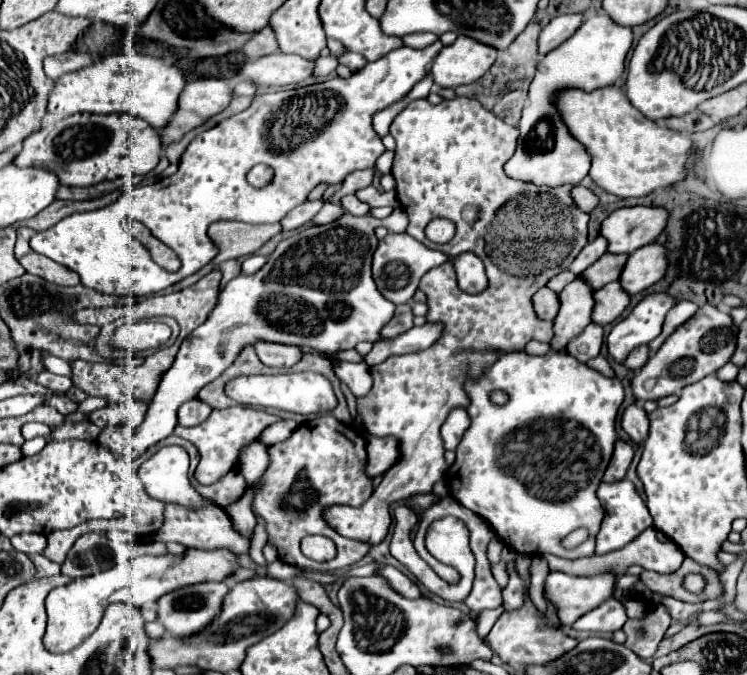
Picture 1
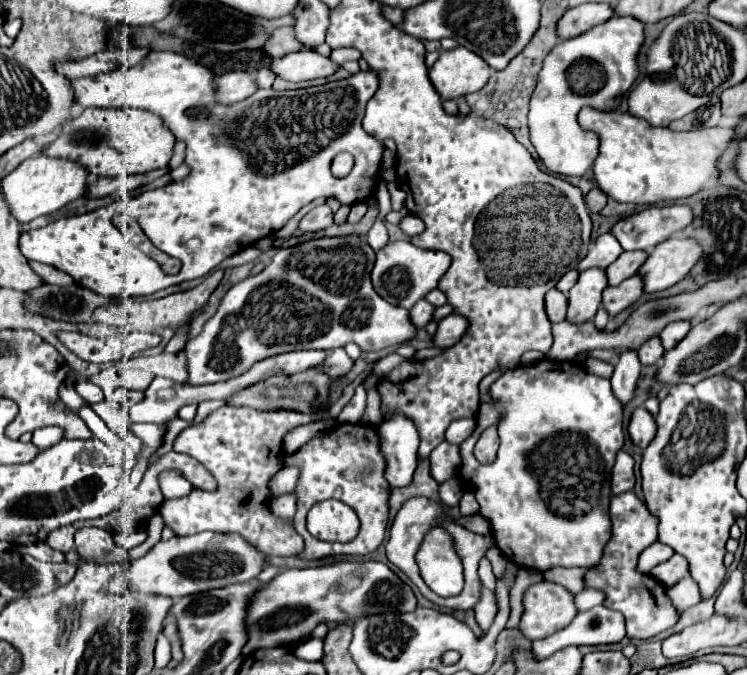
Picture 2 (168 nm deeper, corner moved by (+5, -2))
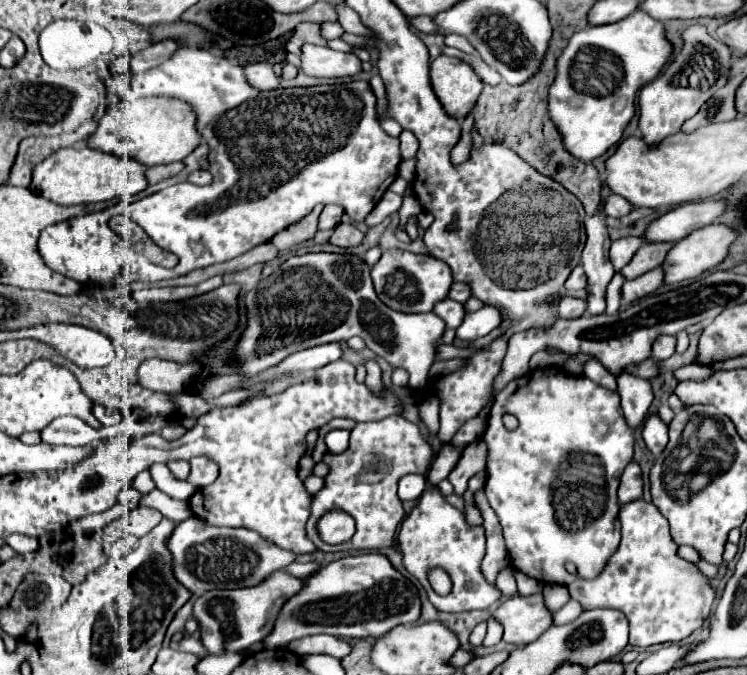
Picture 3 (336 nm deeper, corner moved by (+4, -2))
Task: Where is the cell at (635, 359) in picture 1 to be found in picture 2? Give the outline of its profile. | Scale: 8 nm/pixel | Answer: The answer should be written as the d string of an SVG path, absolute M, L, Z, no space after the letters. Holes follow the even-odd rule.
M654 336L654 338L646 340L646 342L640 346L640 350L638 350L638 358L640 358L642 366L658 364L658 360L662 358L662 354L664 354L664 348L662 348L662 344L660 344L660 338L658 338L658 336Z

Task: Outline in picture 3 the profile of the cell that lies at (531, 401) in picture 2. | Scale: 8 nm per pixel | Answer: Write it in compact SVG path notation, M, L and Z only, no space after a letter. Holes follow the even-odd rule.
M561 368L531 370L497 394L483 440L489 446L485 492L503 526L511 566L543 584L569 586L577 578L597 578L619 548L617 488L625 466L633 460L633 432L627 428L619 408L619 394L595 384L587 376L565 376ZM503 414L513 414L519 420L519 428L509 432L503 426ZM597 426L607 426L607 432L597 434ZM567 560L577 566L577 574L567 574Z

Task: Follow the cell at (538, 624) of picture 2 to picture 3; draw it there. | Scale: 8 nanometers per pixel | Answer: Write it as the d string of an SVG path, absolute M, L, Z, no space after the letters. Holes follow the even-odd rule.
M541 594L509 598L499 608L493 610L493 618L503 626L503 642L515 644L515 646L529 644L531 640L539 638L539 634L543 634L551 626L551 612L545 608Z

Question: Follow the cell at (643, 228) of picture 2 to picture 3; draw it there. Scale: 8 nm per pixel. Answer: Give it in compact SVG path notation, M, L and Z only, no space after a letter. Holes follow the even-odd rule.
M703 200L703 202L691 202L691 204L677 206L675 210L657 218L647 228L645 240L677 242L689 236L691 232L713 224L719 216L723 216L725 210L727 210L727 204L723 200Z

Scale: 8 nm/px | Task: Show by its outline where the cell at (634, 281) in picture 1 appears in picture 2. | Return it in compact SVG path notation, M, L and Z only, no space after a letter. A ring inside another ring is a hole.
M672 236L658 244L644 264L638 270L638 276L644 282L644 292L658 292L674 286L678 280L690 272L690 268L702 256L702 248L698 248L696 240Z

